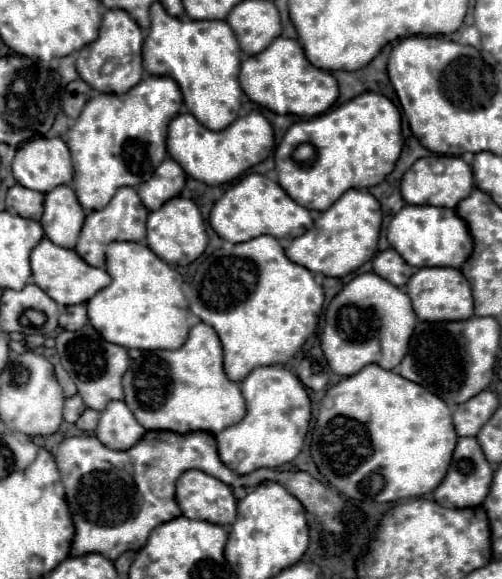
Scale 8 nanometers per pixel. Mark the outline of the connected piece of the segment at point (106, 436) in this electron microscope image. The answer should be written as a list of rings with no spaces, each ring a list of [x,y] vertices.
[[[111,401],[107,409],[101,413],[99,425],[95,429],[97,439],[109,449],[131,449],[141,437],[145,429],[137,423],[125,401]]]

